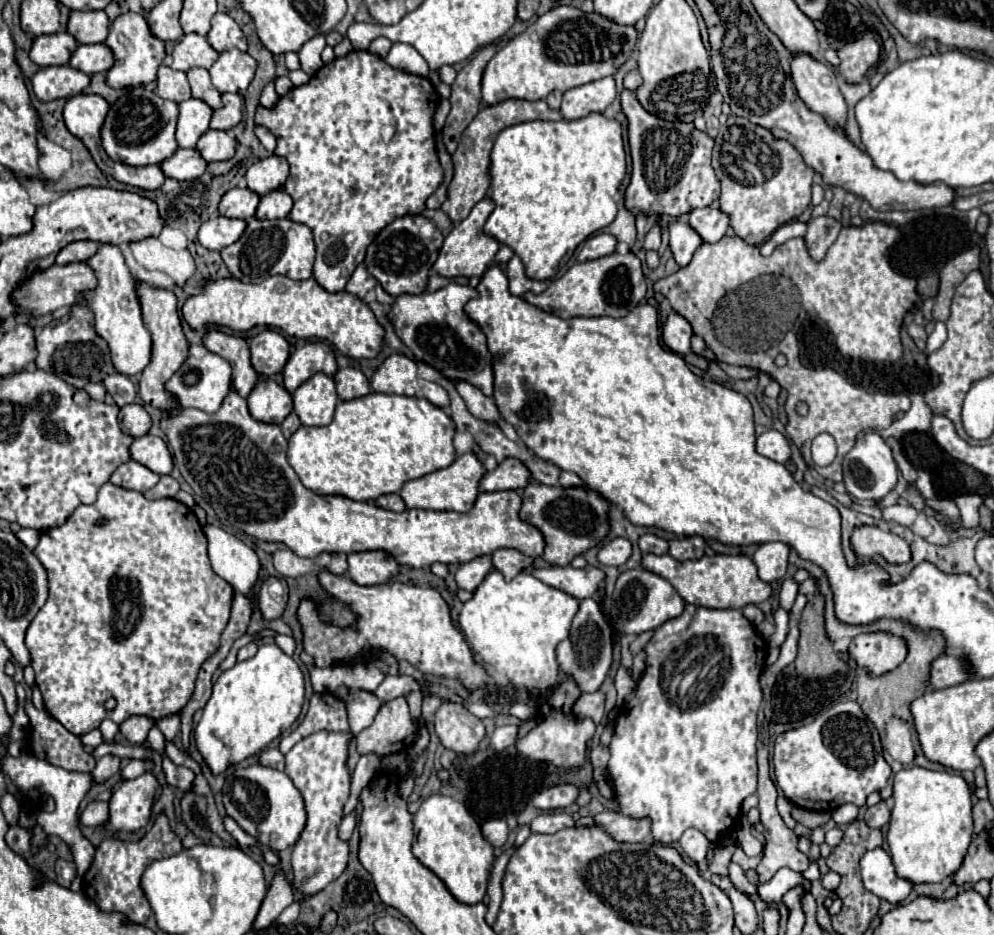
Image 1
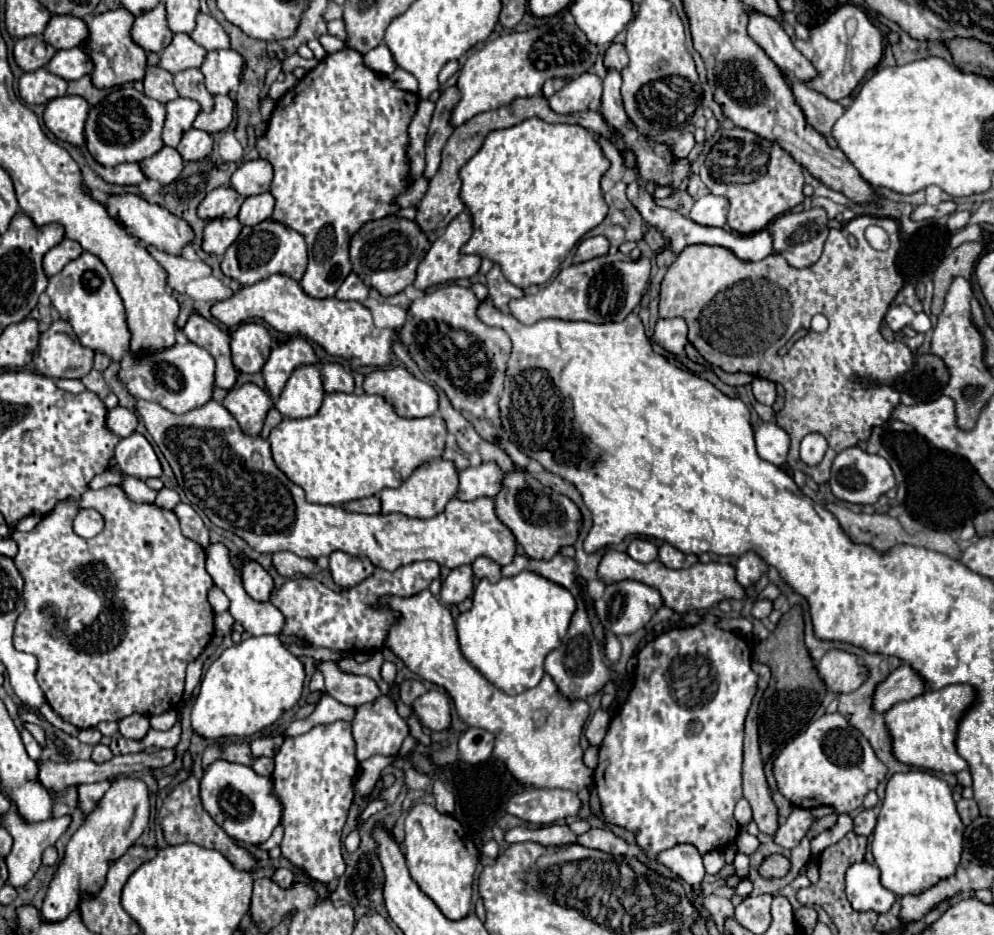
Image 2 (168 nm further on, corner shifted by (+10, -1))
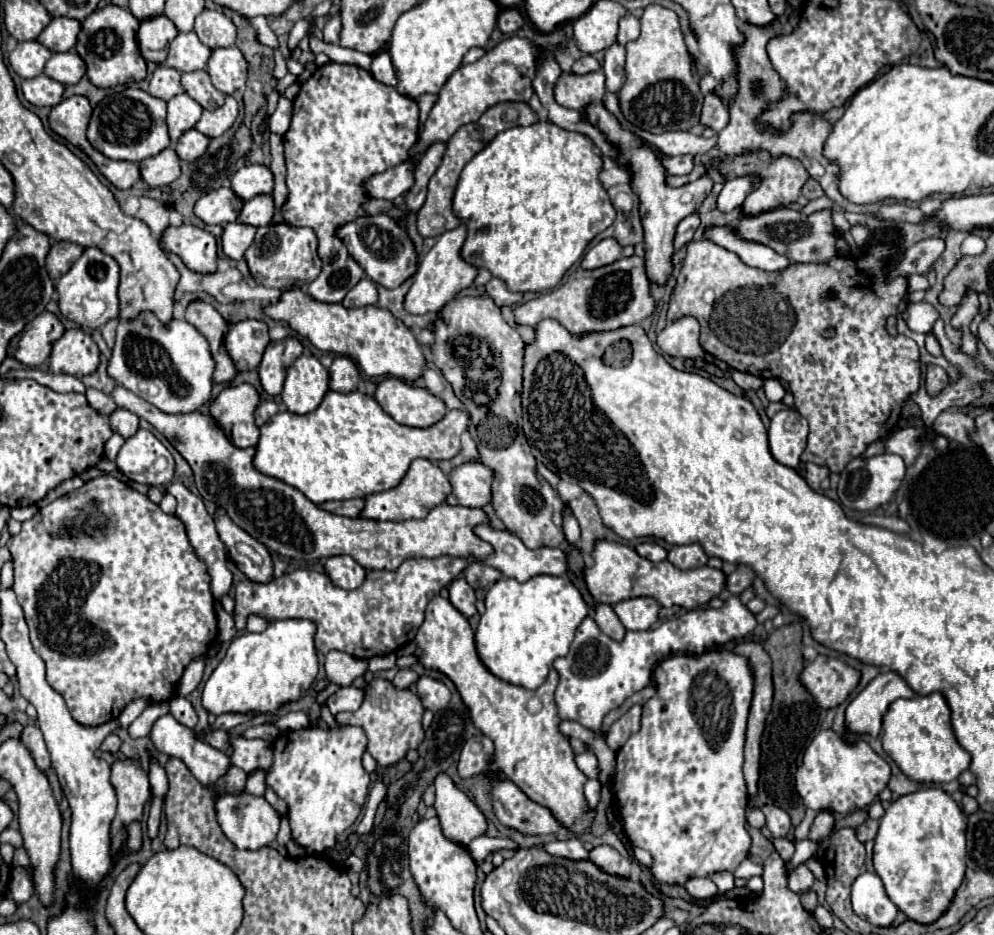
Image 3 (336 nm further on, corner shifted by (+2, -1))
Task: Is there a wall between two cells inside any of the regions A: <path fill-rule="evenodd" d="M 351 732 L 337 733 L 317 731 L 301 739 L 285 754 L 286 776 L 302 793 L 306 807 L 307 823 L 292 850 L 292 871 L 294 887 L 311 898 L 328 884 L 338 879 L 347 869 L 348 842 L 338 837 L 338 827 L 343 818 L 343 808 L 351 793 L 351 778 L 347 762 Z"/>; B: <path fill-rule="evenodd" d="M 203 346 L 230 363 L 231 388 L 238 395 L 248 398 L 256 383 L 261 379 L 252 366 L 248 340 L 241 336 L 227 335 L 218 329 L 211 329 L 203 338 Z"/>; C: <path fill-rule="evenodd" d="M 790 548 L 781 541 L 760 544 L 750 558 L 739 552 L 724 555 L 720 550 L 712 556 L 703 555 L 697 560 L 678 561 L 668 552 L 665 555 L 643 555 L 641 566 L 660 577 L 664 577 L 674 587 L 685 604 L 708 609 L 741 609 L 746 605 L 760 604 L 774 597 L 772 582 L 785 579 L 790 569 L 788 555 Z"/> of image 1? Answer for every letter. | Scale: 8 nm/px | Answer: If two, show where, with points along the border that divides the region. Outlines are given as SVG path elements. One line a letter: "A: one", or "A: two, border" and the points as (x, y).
A: one
B: one
C: two, border (751, 557), (757, 569), (757, 574), (763, 580), (770, 583)

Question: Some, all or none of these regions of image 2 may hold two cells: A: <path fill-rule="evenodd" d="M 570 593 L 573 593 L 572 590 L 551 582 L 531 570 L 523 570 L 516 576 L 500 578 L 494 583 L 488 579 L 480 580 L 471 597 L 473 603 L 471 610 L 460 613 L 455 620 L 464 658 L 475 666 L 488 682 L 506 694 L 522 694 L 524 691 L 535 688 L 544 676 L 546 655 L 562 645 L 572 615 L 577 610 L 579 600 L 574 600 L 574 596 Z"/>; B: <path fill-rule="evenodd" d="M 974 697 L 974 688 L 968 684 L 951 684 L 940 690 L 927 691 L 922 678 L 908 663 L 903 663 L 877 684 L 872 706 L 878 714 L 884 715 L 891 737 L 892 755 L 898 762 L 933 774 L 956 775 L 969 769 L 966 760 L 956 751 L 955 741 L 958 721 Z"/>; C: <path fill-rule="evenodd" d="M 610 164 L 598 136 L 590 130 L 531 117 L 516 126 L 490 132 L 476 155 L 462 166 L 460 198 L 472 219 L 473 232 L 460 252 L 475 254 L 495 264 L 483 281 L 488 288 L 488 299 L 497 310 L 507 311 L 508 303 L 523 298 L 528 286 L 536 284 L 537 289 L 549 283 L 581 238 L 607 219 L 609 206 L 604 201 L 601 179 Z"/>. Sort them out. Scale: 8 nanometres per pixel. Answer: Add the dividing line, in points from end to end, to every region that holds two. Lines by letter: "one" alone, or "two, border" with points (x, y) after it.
A: one
B: two, border (927, 691), (909, 699), (897, 701), (884, 714)
C: two, border (495, 266), (499, 268), (501, 273), (513, 285), (525, 291)

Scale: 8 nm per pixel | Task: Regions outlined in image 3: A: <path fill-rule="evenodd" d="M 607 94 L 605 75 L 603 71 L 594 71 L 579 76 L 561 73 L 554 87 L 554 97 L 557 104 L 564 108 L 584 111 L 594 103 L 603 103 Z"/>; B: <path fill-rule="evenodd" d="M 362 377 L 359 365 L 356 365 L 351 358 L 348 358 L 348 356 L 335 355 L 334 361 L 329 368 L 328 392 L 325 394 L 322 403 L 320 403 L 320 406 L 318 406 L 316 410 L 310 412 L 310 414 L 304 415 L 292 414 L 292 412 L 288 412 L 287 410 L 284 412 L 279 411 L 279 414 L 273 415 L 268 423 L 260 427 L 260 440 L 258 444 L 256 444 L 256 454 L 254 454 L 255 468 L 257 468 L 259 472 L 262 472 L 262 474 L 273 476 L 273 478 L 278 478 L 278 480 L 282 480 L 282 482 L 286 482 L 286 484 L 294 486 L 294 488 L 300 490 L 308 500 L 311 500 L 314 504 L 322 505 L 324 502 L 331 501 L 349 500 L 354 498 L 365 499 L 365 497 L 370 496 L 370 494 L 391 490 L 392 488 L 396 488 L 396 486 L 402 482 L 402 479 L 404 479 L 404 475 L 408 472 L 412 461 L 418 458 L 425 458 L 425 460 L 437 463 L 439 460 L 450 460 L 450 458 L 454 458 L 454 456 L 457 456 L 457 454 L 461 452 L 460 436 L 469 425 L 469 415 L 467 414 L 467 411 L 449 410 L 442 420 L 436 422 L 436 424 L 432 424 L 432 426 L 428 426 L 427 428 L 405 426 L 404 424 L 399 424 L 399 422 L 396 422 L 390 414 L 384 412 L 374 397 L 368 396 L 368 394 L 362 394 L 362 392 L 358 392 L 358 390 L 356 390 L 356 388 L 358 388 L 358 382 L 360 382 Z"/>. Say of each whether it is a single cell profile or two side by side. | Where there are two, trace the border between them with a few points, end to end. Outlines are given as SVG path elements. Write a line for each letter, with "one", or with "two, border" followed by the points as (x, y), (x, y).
A: one
B: two, border (329, 389), (343, 392), (355, 390)

